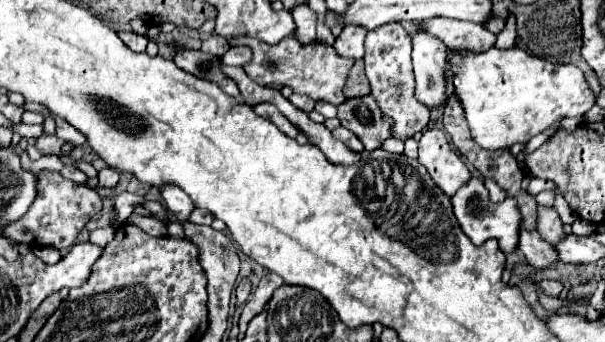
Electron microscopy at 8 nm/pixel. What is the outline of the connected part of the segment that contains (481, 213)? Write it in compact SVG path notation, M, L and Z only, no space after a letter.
M471 177L465 187L461 187L453 199L453 211L455 211L455 217L463 229L463 233L475 243L475 245L483 245L487 239L495 237L501 245L501 249L505 253L513 251L517 247L517 241L519 241L519 223L521 223L521 215L519 215L519 209L517 209L517 203L513 199L505 199L503 203L489 203L489 197L487 197L487 189L483 185L481 179L477 177Z

